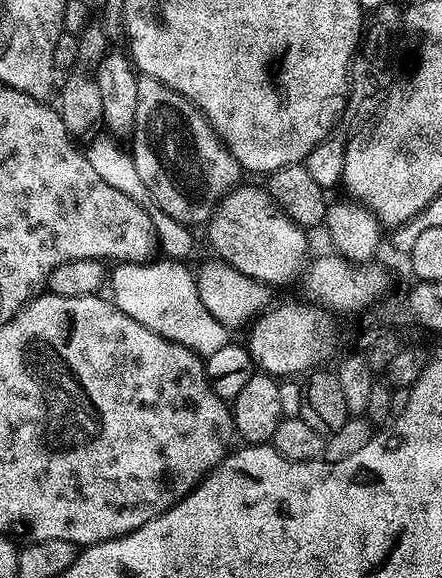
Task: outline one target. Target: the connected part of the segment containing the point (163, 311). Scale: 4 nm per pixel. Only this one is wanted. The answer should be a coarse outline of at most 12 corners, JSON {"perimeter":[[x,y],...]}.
{"perimeter":[[180,260],[118,262],[114,305],[206,357],[229,331]]}

